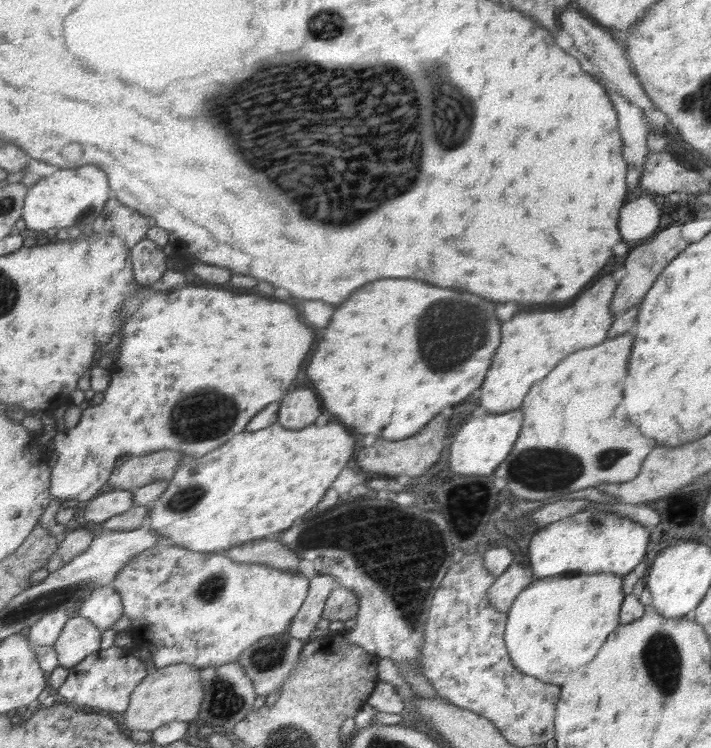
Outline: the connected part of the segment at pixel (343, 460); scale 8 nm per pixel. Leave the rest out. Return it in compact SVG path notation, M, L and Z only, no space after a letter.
M276 422L262 430L254 432L245 430L243 433L235 436L230 442L227 442L226 445L214 450L214 452L200 458L194 458L190 463L181 465L177 475L171 481L167 493L160 500L151 504L150 516L143 526L159 532L165 540L168 540L169 544L180 545L181 547L200 552L224 552L224 550L228 550L232 546L240 546L244 542L276 536L277 533L282 533L290 528L295 521L298 521L308 510L312 510L318 504L318 500L326 494L326 490L330 488L330 484L342 472L342 468L346 468L346 464L350 462L352 454L354 454L354 438L346 432L346 428L342 424L326 424L326 426L308 425L303 429L288 429Z

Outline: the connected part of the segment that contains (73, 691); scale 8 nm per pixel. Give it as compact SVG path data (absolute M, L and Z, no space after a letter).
M129 652L128 655L122 658L124 664L108 664L108 658L92 655L78 666L72 667L68 681L56 693L58 699L74 706L90 706L107 713L125 713L131 705L132 697L138 686L150 676L150 668L142 658Z

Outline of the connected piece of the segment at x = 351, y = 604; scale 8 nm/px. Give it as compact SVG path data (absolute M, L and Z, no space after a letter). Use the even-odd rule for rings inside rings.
M338 586L332 590L324 604L323 618L353 624L358 616L358 597L351 590Z

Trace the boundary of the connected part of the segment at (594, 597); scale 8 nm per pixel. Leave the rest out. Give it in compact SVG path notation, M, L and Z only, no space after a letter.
M612 573L576 574L562 578L558 576L535 578L518 593L507 611L504 643L511 662L523 674L531 675L534 679L542 678L542 682L563 686L570 672L594 660L608 634L618 626L618 614L624 600L624 592L622 577Z

